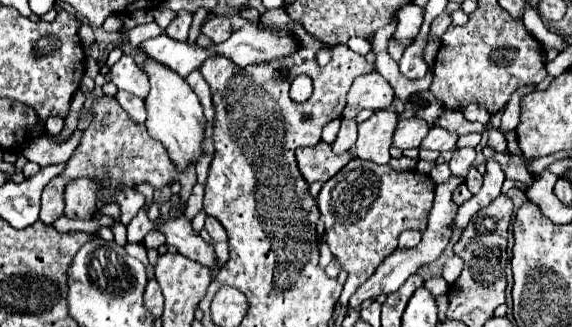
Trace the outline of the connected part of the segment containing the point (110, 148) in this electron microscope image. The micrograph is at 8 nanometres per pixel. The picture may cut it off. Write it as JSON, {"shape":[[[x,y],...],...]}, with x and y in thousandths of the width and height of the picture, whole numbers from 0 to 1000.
{"shape":[[[177,294],[177,300],[163,306],[159,343],[163,343],[163,367],[159,367],[156,391],[145,404],[142,440],[131,453],[128,477],[121,483],[114,526],[103,532],[100,544],[93,544],[75,581],[75,599],[72,599],[72,679],[75,685],[86,691],[100,667],[110,661],[110,575],[121,550],[142,544],[142,538],[163,538],[163,544],[191,538],[194,569],[177,581],[177,599],[187,599],[205,569],[240,575],[240,563],[257,557],[267,575],[281,575],[281,569],[292,569],[292,557],[313,550],[315,602],[322,618],[329,615],[337,572],[344,563],[337,508],[330,508],[323,526],[313,532],[306,520],[299,483],[292,477],[288,453],[260,416],[260,404],[250,379],[236,379],[198,294]]]}

